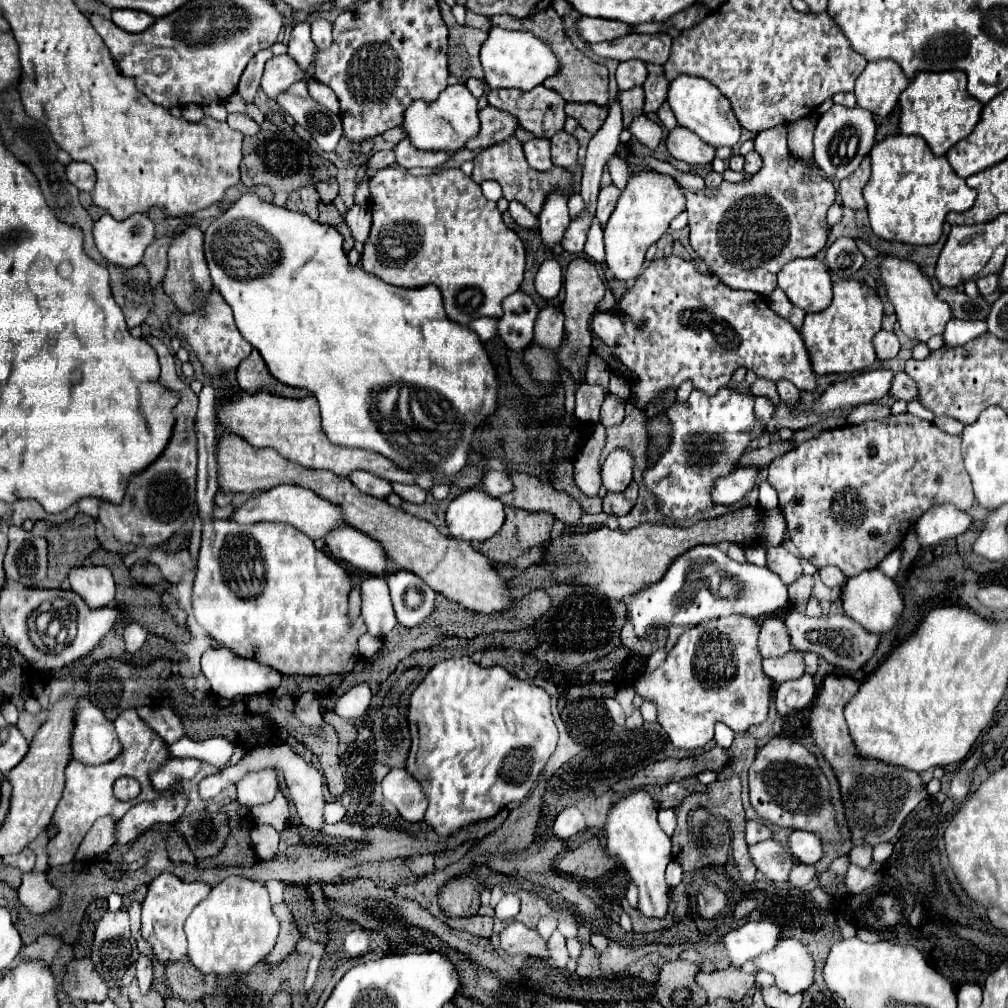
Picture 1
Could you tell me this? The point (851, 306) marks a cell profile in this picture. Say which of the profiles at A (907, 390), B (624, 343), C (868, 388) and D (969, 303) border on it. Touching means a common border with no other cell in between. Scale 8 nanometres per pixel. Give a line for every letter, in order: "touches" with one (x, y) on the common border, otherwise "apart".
A: apart
B: touches (808, 353)
C: touches (864, 370)
D: apart

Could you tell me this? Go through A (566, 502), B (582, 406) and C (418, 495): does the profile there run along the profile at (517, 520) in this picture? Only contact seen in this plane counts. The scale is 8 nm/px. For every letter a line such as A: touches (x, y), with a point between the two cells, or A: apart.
A: touches (531, 511)
B: apart
C: apart

